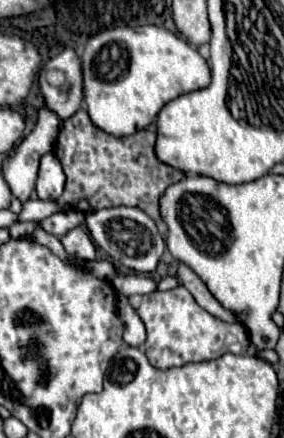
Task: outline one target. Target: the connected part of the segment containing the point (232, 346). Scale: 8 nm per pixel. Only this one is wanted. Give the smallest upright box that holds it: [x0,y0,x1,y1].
[139,286,249,368]

